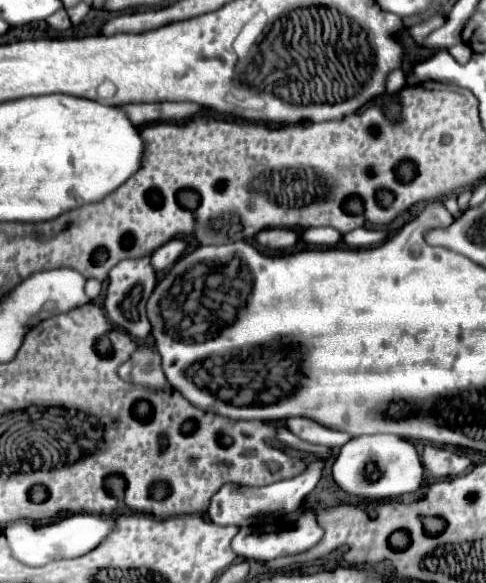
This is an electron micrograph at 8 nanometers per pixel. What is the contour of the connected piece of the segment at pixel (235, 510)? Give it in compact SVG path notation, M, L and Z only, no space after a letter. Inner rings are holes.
M314 461L314 463L310 463L310 467L308 467L302 475L296 475L296 477L292 477L292 479L284 479L284 481L266 485L266 487L224 485L224 487L212 497L212 503L210 503L210 509L208 509L208 517L212 519L212 523L218 523L218 525L244 527L244 525L256 523L258 517L280 517L282 513L296 511L296 509L302 505L304 497L306 497L308 493L312 493L312 489L314 489L316 483L320 481L322 467L324 467L322 461Z

